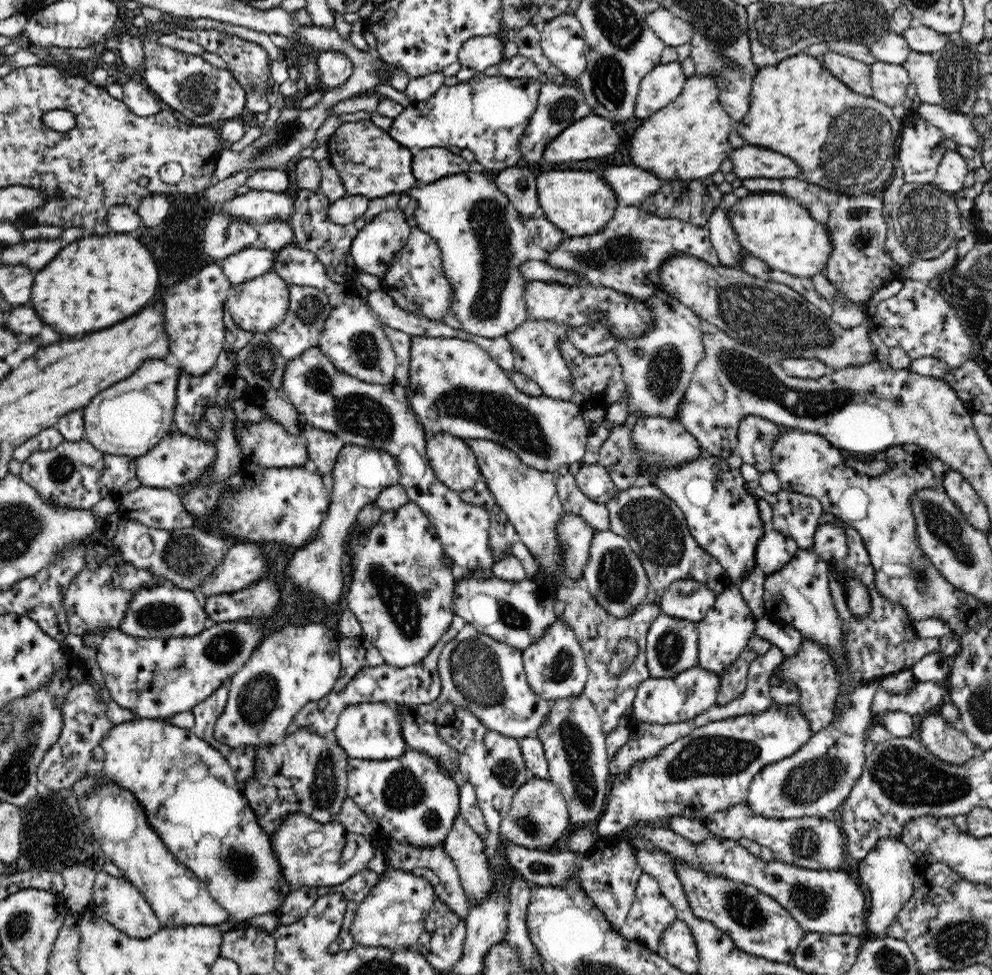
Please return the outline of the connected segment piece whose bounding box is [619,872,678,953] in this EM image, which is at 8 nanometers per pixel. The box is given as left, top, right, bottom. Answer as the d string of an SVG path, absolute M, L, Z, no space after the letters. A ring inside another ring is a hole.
M647 872L638 876L626 923L619 935L657 953L662 934L678 919L674 906L662 895L658 881Z

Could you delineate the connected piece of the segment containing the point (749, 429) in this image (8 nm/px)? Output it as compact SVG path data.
M746 416L737 436L737 456L756 468L760 474L772 471L772 448L785 430L786 428L760 416Z

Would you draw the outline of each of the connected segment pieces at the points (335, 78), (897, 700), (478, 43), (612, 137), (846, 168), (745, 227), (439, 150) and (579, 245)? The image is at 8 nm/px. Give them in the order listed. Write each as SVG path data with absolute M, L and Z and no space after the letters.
M338 51L321 52L317 67L320 84L328 89L342 87L353 74L352 61Z
M916 679L916 684L908 692L889 692L880 687L874 694L872 702L872 714L880 714L886 710L898 710L911 715L926 715L936 706L939 708L944 700L945 685L933 681L920 682Z
M475 36L469 38L459 50L458 61L466 68L484 73L489 66L499 65L504 59L503 36Z
M588 115L570 124L544 146L543 162L582 162L602 158L616 151L618 134L610 121Z
M805 51L796 54L794 56L789 56L784 60L780 60L778 64L775 64L771 67L762 67L760 68L758 74L753 81L752 91L751 91L751 103L748 112L745 114L745 117L737 123L733 123L733 128L744 138L745 144L770 148L774 152L782 152L786 156L790 156L792 160L796 160L796 164L810 172L810 180L812 184L818 184L822 188L827 188L836 194L857 194L857 193L879 193L879 191L886 185L888 180L893 176L894 172L894 162L898 160L896 155L891 154L894 146L898 146L896 142L899 142L900 132L903 127L902 118L896 118L892 113L892 107L876 100L873 96L867 97L864 95L857 94L853 92L848 86L845 86L836 76L830 74L830 71L827 70L822 61L818 57L810 56Z
M750 192L731 204L729 216L743 249L763 260L770 268L792 276L811 278L824 273L834 252L826 227L814 220L808 209L796 199L783 194Z
M438 146L413 151L412 175L416 184L430 184L442 176L468 172L469 162L460 154L456 155L447 148Z
M620 203L614 217L600 232L567 237L553 252L545 256L548 264L577 272L594 286L612 288L616 292L648 298L661 290L658 279L660 264L674 252L687 252L708 264L718 266L719 256L713 247L710 231L676 218L658 217L645 204L630 206Z

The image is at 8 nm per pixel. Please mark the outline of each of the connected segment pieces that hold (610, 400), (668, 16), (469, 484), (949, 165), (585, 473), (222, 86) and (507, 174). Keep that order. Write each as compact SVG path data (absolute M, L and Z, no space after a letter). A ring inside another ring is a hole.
M570 339L562 341L559 348L565 357L565 362L569 365L571 377L573 378L575 393L571 401L579 405L582 410L594 406L607 408L609 404L614 404L616 400L620 400L624 396L627 388L626 383L623 381L623 370L615 350L590 356L576 348L573 342L570 342Z
M660 7L647 16L648 25L663 40L665 46L682 46L691 42L694 31L688 22Z
M450 434L429 436L426 439L425 456L434 475L436 475L436 479L450 491L458 494L470 491L478 482L486 480L478 467L478 457L474 455L474 451L470 449L470 445L464 439Z
M946 151L937 168L935 185L940 189L960 195L968 176L967 160L958 151Z
M583 463L575 476L578 489L590 500L597 503L606 503L615 496L615 485L611 476L599 464L588 465Z
M144 41L145 69L142 78L166 109L174 112L185 122L194 125L210 125L217 120L236 119L246 112L246 93L240 84L232 77L228 69L215 67L198 55L178 52L168 46L160 46L156 41Z
M524 163L501 169L495 185L510 199L522 220L534 220L541 216L534 171Z

